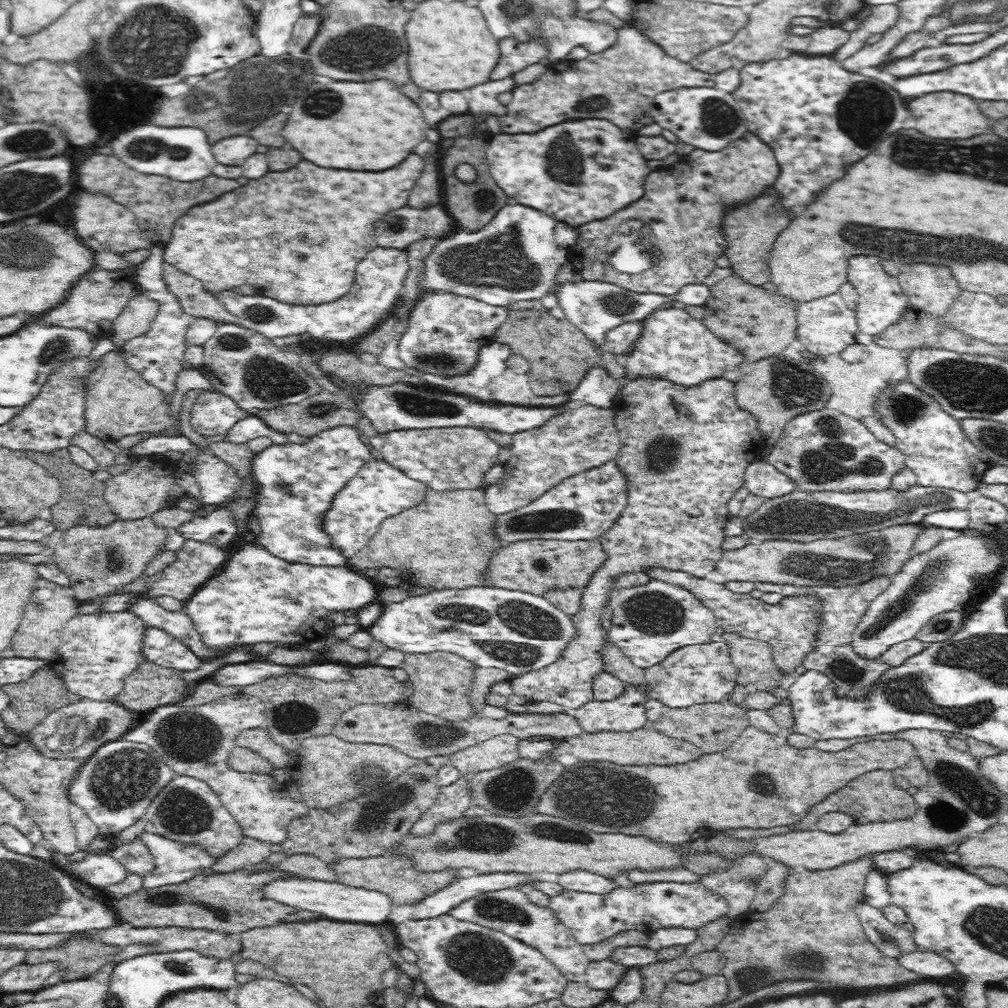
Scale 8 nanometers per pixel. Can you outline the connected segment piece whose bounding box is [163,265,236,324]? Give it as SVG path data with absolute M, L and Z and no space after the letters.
M166 265L163 268L165 292L177 302L183 314L190 318L208 319L216 324L235 324L236 317L232 316L217 300L209 289L194 279L190 274Z

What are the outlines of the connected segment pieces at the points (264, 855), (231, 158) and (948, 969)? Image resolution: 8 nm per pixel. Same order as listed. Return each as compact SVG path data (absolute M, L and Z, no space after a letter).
M242 836L239 843L221 856L218 864L214 864L210 872L232 873L244 868L250 868L258 862L268 862L274 847L271 843L254 840Z
M230 136L210 146L214 160L224 166L242 166L248 160L248 156L256 154L256 148L258 142L250 136Z
M919 949L904 952L896 956L896 964L902 968L918 973L923 979L941 978L952 974L953 966L944 956L934 952L921 952Z

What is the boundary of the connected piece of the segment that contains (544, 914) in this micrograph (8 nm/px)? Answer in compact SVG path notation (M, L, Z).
M508 887L473 895L472 898L451 908L447 915L454 920L494 929L519 940L541 952L553 964L554 969L560 971L566 982L584 982L584 969L589 961L584 956L582 945L573 938L565 924L554 918L546 907L531 903L524 890Z

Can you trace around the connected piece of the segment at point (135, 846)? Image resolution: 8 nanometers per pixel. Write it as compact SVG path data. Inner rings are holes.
M140 836L126 840L126 842L118 841L116 837L113 839L116 842L116 848L108 854L115 858L116 862L121 864L127 872L143 875L152 868L152 857Z

